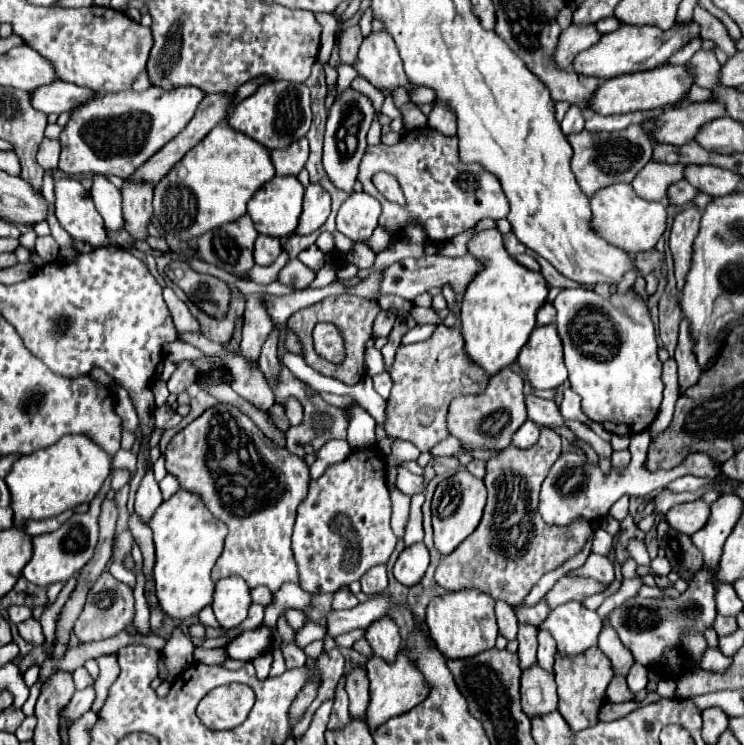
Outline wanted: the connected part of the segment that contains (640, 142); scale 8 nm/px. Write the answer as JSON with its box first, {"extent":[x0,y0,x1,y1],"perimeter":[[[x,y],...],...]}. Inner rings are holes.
{"extent":[568,126,652,196],"perimeter":[[[628,126],[620,132],[590,132],[582,130],[568,136],[568,142],[574,148],[572,156],[572,172],[586,196],[592,196],[604,186],[610,186],[614,182],[632,182],[638,170],[642,170],[652,156],[652,140],[646,138],[640,126]],[[592,166],[592,172],[586,172],[586,168]]]}

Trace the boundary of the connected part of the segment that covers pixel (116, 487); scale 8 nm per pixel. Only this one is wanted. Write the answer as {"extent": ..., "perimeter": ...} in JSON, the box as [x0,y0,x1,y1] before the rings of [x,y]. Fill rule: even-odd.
{"extent":[111,470,131,491],"perimeter":[[[112,470],[112,480],[111,480],[111,489],[114,491],[119,491],[131,479],[131,474],[128,470]]]}

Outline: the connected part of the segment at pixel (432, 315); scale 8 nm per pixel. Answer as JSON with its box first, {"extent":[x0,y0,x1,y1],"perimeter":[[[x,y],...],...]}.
{"extent":[410,306,443,324],"perimeter":[[[414,306],[410,311],[411,316],[417,324],[442,324],[443,320],[436,314],[432,308]]]}

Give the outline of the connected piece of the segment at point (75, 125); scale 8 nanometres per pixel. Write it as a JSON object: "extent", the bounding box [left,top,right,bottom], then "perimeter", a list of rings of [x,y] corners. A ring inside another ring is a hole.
{"extent":[58,86,204,178],"perimeter":[[[150,86],[144,92],[126,90],[118,94],[96,94],[86,106],[72,112],[60,136],[62,152],[58,166],[66,174],[94,172],[128,178],[154,152],[186,128],[186,122],[192,120],[204,96],[204,90],[196,86],[178,86],[174,90]]]}

